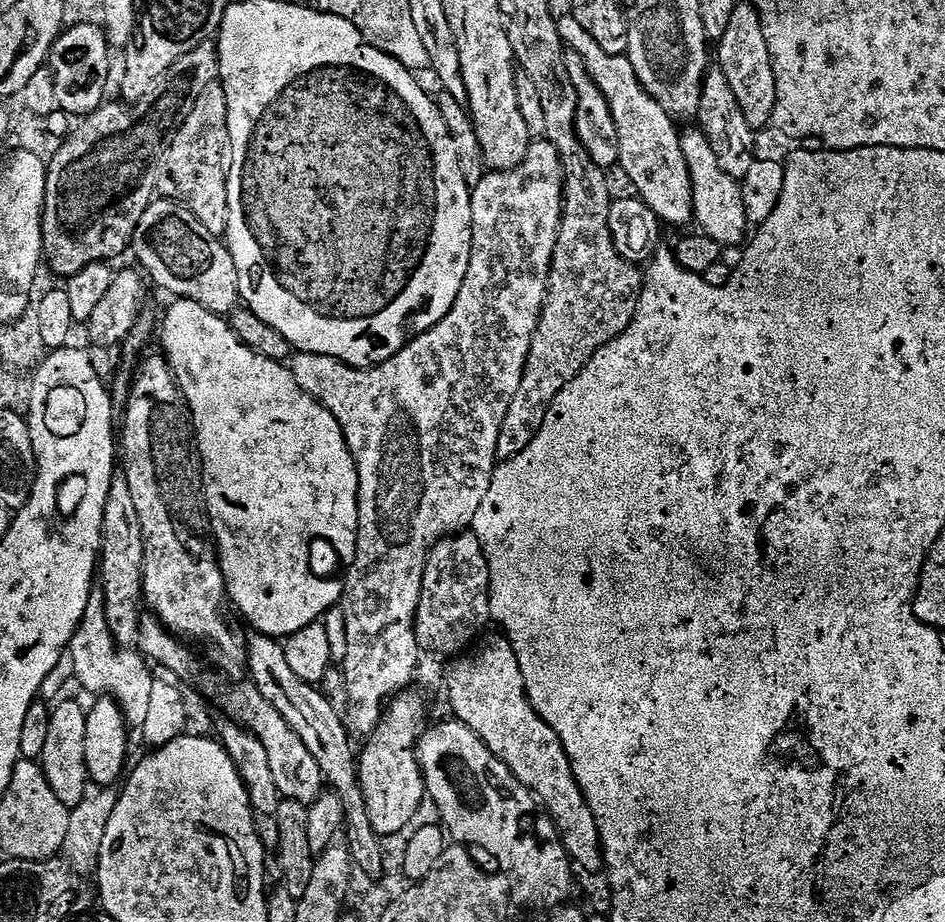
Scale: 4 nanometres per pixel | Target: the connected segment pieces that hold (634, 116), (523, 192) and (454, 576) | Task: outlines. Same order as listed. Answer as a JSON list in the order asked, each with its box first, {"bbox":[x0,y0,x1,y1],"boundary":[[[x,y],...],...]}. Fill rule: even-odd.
[{"bbox":[556,14,694,224],"boundary":[[[570,14],[560,16],[556,21],[557,30],[560,32],[560,39],[567,47],[574,49],[581,58],[584,59],[586,70],[589,71],[590,78],[597,84],[598,89],[605,95],[606,102],[609,104],[610,113],[613,115],[614,125],[617,127],[619,167],[624,167],[624,172],[628,175],[628,180],[633,184],[635,195],[639,196],[644,203],[650,206],[650,210],[657,218],[665,224],[692,224],[694,217],[692,214],[692,198],[694,186],[690,182],[690,172],[686,166],[686,158],[682,154],[680,145],[681,129],[676,128],[677,121],[669,116],[650,94],[638,82],[638,74],[634,74],[634,66],[630,66],[627,55],[607,52],[601,44],[594,42],[586,30]]]},{"bbox":[334,139,563,544],"boundary":[[[535,139],[511,170],[488,172],[471,187],[471,242],[464,266],[466,272],[456,300],[454,296],[452,308],[450,304],[443,313],[445,316],[429,332],[405,343],[400,352],[400,378],[393,357],[384,363],[384,368],[376,368],[376,372],[348,372],[348,368],[342,368],[344,372],[336,374],[336,382],[344,392],[342,396],[346,404],[356,404],[354,408],[346,406],[340,414],[335,412],[334,418],[348,439],[348,448],[356,459],[360,476],[360,529],[378,532],[384,544],[402,540],[420,514],[442,506],[442,488],[438,490],[438,484],[422,480],[422,456],[426,456],[422,446],[430,444],[430,434],[438,436],[438,424],[434,424],[434,418],[430,420],[428,410],[418,412],[416,400],[420,400],[420,396],[428,396],[428,408],[440,408],[440,412],[448,412],[444,420],[452,420],[452,424],[448,424],[448,428],[452,428],[452,436],[448,436],[448,440],[440,436],[440,440],[434,442],[434,446],[452,446],[444,448],[444,452],[452,452],[452,456],[448,456],[448,460],[436,460],[436,464],[444,464],[444,468],[448,468],[448,464],[452,464],[452,468],[460,464],[460,468],[464,468],[464,464],[472,464],[472,460],[476,460],[476,485],[481,489],[487,485],[492,475],[490,454],[494,454],[502,436],[501,427],[496,424],[488,426],[488,420],[499,415],[501,405],[516,391],[528,356],[532,329],[536,327],[538,309],[544,303],[548,266],[552,261],[548,256],[540,256],[540,244],[544,244],[544,240],[548,240],[548,244],[556,244],[563,209],[563,168],[557,150],[548,139]],[[402,376],[428,376],[428,388],[420,388],[416,396],[404,394],[402,398],[400,386],[408,386],[408,382],[402,384],[402,380],[406,380]]]},{"bbox":[416,532,492,658],"boundary":[[[459,532],[445,535],[433,543],[424,562],[420,605],[416,610],[416,641],[421,649],[428,651],[429,648],[449,658],[463,653],[463,648],[468,643],[471,645],[478,633],[489,627],[492,615],[488,605],[488,563],[484,551],[475,532]]]}]

